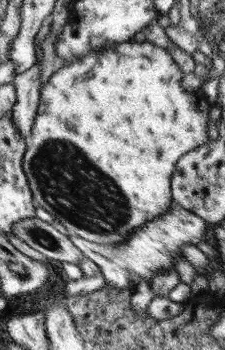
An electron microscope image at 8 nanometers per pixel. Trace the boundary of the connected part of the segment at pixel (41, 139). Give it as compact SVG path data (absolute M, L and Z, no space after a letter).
M147 40L140 43L126 41L105 45L97 51L89 51L80 59L64 63L61 68L57 69L39 89L39 102L34 113L31 134L21 159L21 168L26 176L34 203L44 208L55 221L60 222L70 235L74 234L86 241L107 246L125 242L127 237L144 222L152 221L157 215L167 212L173 205L170 175L172 175L172 169L175 168L175 163L181 155L208 141L206 136L206 127L209 122L208 107L204 107L204 111L196 107L198 99L194 93L185 91L180 86L182 76L183 73L178 69L170 54Z

